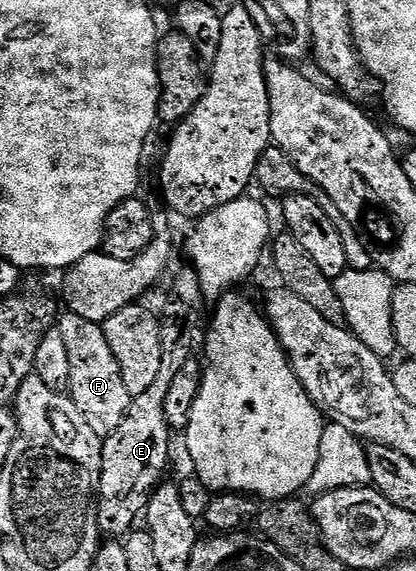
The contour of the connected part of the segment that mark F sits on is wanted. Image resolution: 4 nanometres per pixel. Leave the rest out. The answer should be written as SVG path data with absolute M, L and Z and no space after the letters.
M70 312L58 319L57 329L61 332L61 340L65 340L65 352L69 352L69 396L77 404L81 416L85 416L85 424L93 428L101 439L107 438L125 420L127 410L131 406L133 395L125 388L125 380L121 380L121 368L117 364L117 356L113 356L113 348L109 348L109 340L105 340L105 332L100 323L93 320L81 320L81 316Z

